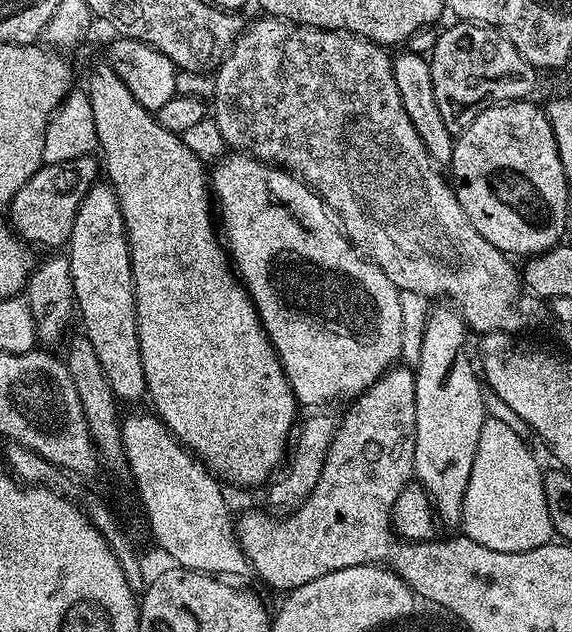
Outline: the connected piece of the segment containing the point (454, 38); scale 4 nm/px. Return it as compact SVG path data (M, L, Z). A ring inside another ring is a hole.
M457 22L448 28L437 39L429 62L437 106L446 125L456 133L463 132L494 104L527 100L538 76L503 33L475 22Z

